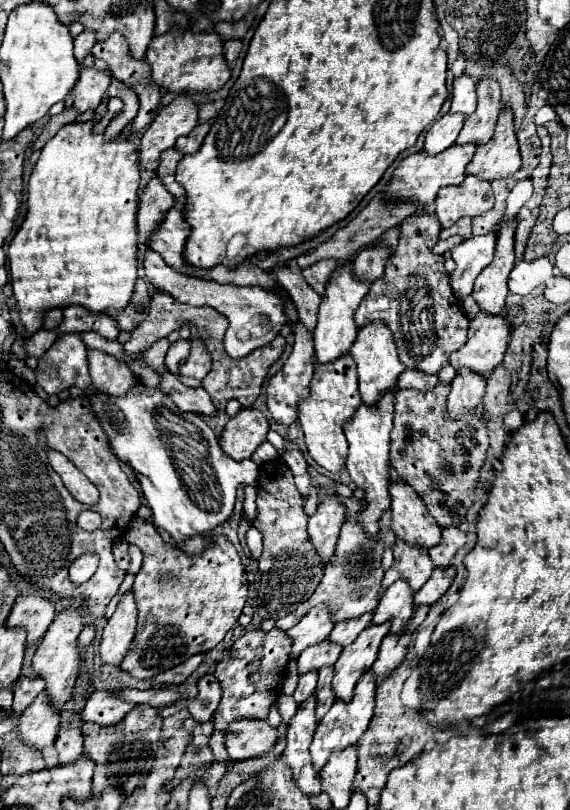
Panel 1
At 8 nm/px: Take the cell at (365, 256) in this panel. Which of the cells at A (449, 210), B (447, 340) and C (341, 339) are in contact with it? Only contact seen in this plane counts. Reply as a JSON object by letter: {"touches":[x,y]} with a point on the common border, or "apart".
{"A":"apart","B":{"touches":[383,270]},"C":{"touches":[356,278]}}

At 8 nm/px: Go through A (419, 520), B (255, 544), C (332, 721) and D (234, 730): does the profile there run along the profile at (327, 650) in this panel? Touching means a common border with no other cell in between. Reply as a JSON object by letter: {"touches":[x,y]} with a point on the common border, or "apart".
{"A":"apart","B":"apart","C":"apart","D":"apart"}

